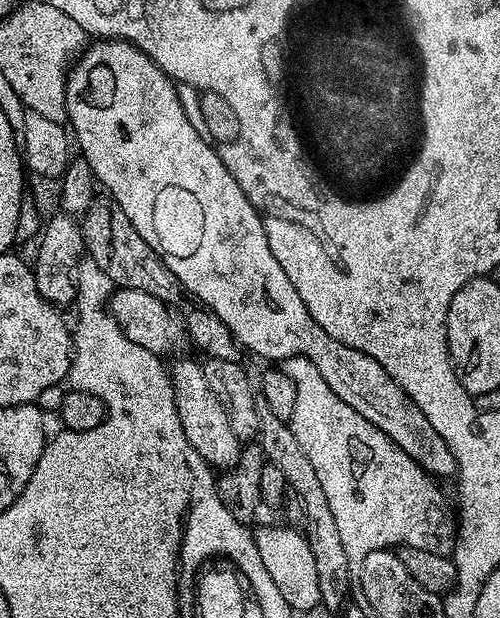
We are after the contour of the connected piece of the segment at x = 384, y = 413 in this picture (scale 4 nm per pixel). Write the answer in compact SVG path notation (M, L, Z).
M99 39L94 43L96 45L88 44L74 58L73 64L66 72L66 120L69 122L69 129L73 134L74 140L75 137L79 140L79 149L83 152L80 153L82 160L89 163L92 178L100 186L103 184L111 192L111 197L115 200L114 204L121 211L125 211L125 215L129 215L129 223L133 223L133 227L137 227L137 235L141 235L141 239L145 239L145 243L149 243L149 247L155 249L155 252L159 254L159 258L165 263L165 267L169 267L169 271L173 271L173 275L177 275L177 279L181 279L181 283L190 291L192 297L197 298L202 305L212 309L221 319L221 323L225 323L225 327L229 327L231 336L235 338L236 342L246 352L248 349L249 352L256 353L259 357L264 357L267 363L287 363L292 359L307 361L310 368L320 373L321 377L329 385L330 390L342 402L347 403L349 407L353 407L369 423L373 423L373 427L377 427L389 439L393 439L393 443L397 447L401 447L401 451L405 451L405 455L409 455L409 459L416 461L428 475L435 479L440 479L439 477L454 478L457 473L455 456L449 451L447 444L441 439L441 435L437 435L437 431L433 431L433 423L429 423L429 419L425 419L425 414L421 412L421 407L417 407L417 403L413 403L413 399L409 399L405 395L405 391L401 391L401 387L397 387L395 378L387 374L385 367L381 367L381 363L377 363L369 355L365 355L361 351L357 351L353 347L333 339L333 335L326 333L313 319L313 315L309 315L309 307L305 307L301 295L297 295L297 287L293 287L293 283L289 283L289 275L285 275L285 267L281 267L281 263L277 263L277 255L273 255L273 251L269 251L269 239L265 235L265 227L263 226L260 210L255 209L253 203L249 203L245 191L241 191L237 179L228 171L226 160L216 153L215 146L204 136L200 126L198 124L195 126L191 122L191 117L187 114L187 109L183 106L183 101L179 98L178 91L175 90L177 88L176 82L168 77L167 72L151 59L149 55L143 53L137 46L132 45L128 41Z

